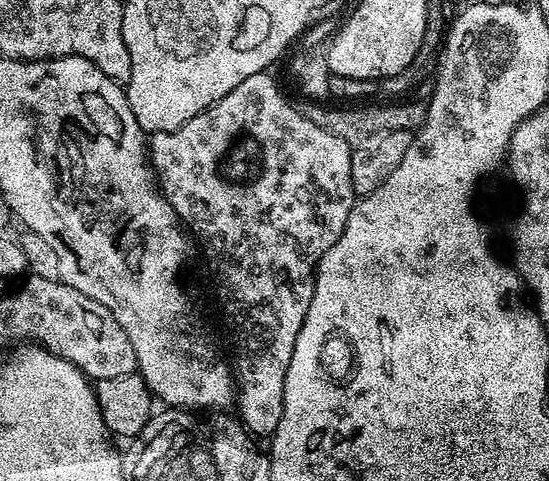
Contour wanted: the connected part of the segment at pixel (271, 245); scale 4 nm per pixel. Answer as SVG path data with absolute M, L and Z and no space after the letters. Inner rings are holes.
M269 72L252 75L244 79L240 87L228 91L224 99L220 99L200 115L176 127L176 131L160 131L149 134L148 137L148 160L153 168L158 188L174 208L179 222L191 234L194 232L198 236L198 241L202 244L202 253L206 256L211 271L214 272L214 285L218 288L218 301L224 307L226 329L230 332L230 349L234 352L232 376L236 382L237 416L255 438L263 437L263 439L273 437L276 427L280 427L280 415L284 411L282 402L284 375L288 375L288 363L292 363L292 347L296 347L296 335L300 335L304 315L308 315L308 303L312 303L314 274L318 272L320 259L324 259L332 243L340 239L348 223L348 215L356 204L356 194L352 185L351 145L344 139L332 135L332 131L324 131L324 127L316 127L312 119L304 119L301 108L297 104L289 105L286 102L285 95L278 90L277 83L270 76Z

